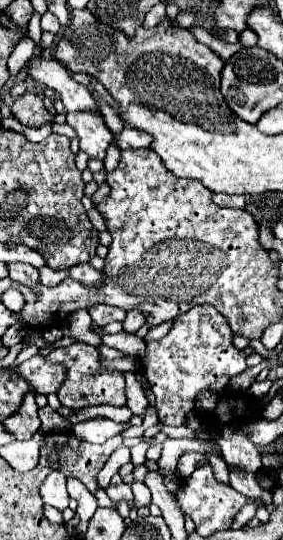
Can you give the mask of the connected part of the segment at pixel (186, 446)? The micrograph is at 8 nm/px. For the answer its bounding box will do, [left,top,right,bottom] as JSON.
[159,438,221,474]

